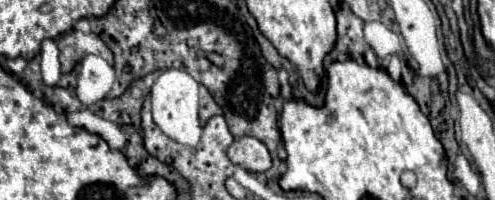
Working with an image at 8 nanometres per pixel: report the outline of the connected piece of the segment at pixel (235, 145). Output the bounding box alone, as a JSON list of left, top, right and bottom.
[228,136,272,172]

